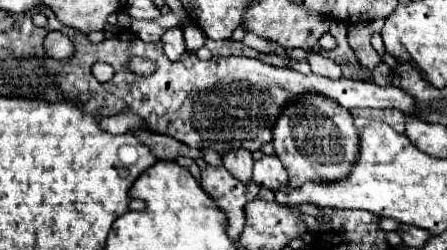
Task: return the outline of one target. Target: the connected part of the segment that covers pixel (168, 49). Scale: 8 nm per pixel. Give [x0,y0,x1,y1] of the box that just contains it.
[162,29,186,61]

